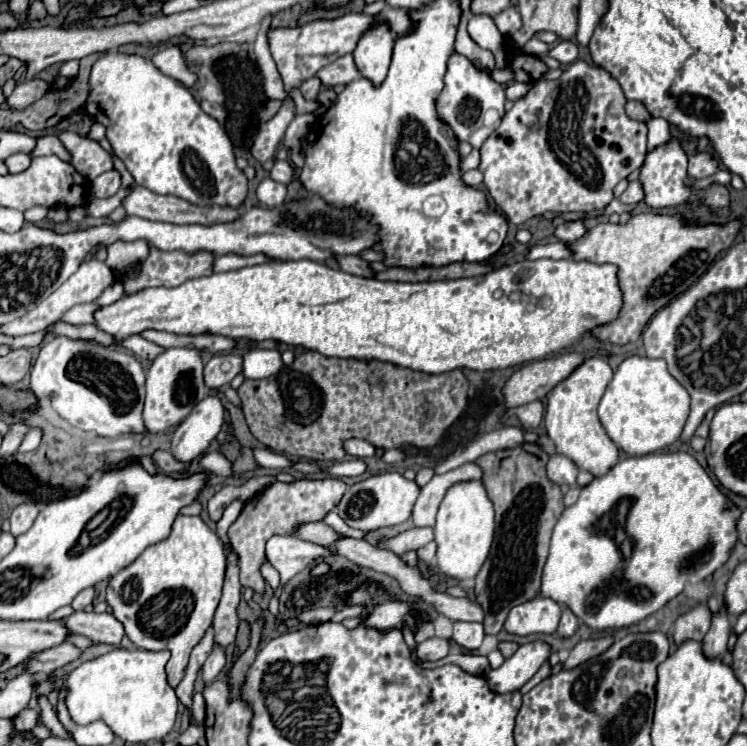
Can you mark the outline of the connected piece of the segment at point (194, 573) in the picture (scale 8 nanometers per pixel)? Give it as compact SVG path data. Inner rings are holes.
M180 514L166 540L146 548L130 566L120 570L108 584L106 602L112 606L116 620L122 622L126 636L132 640L132 644L144 650L170 650L172 652L172 658L168 660L168 666L166 666L170 686L176 686L182 680L192 648L202 640L206 630L212 626L214 612L222 596L226 566L228 566L226 550L222 542L218 540L216 532L210 530L202 522L200 516Z

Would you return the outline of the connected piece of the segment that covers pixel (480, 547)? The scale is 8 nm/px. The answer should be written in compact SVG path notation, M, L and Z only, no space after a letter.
M480 480L456 482L448 488L438 510L434 534L438 544L436 558L440 574L458 580L474 578L484 564L494 538L494 506Z

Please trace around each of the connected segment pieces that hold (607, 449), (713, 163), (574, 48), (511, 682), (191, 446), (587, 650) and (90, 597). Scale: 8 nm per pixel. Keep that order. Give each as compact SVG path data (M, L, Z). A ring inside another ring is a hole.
M590 356L566 380L562 380L558 386L552 388L546 402L544 424L548 436L556 444L556 450L572 458L578 464L578 468L588 470L594 476L606 474L618 462L618 448L608 438L596 414L598 402L610 380L612 380L610 364L602 356Z
M700 154L688 160L688 176L706 178L718 170L718 160L710 154Z
M562 41L557 43L548 54L558 60L562 65L568 65L578 58L578 46L571 41Z
M542 640L522 644L510 658L504 660L500 668L488 672L488 684L498 694L520 690L550 658L550 652L550 646Z
M206 396L194 406L190 416L176 428L170 452L182 460L192 462L220 432L224 422L224 406L218 396Z
M610 636L608 638L598 638L598 640L582 640L582 642L578 642L572 648L568 660L564 662L564 670L572 670L572 668L580 666L582 662L586 662L586 660L602 654L610 644L612 644Z
M86 588L72 600L72 608L74 610L84 610L92 602L94 602L94 588Z

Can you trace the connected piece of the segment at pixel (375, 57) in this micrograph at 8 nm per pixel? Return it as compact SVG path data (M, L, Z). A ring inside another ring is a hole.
M376 22L360 36L358 46L352 52L360 74L376 82L376 86L384 80L384 74L388 72L394 38L396 36L386 22Z

